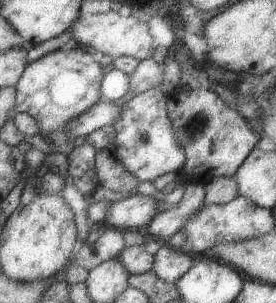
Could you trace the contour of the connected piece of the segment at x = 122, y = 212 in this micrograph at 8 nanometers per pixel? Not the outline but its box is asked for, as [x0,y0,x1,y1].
[104,194,159,231]

